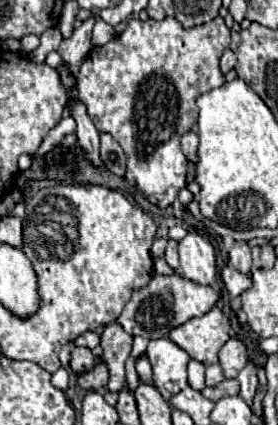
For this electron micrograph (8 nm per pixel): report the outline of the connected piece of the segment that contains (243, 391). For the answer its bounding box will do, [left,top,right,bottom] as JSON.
[238,363,258,405]

